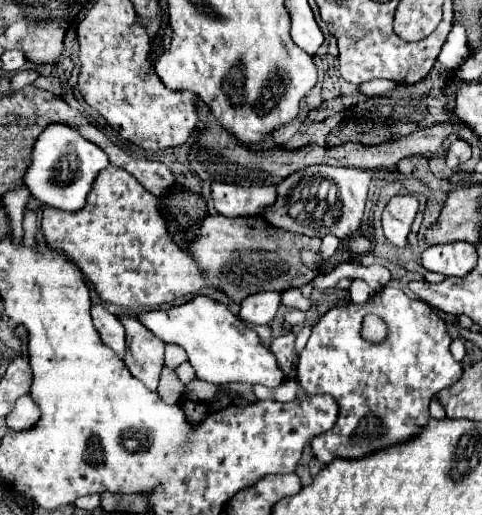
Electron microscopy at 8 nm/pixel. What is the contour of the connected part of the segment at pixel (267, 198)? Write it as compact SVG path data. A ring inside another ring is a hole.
M211 183L211 199L217 213L225 217L249 217L259 207L275 203L275 187L241 187L231 183Z

